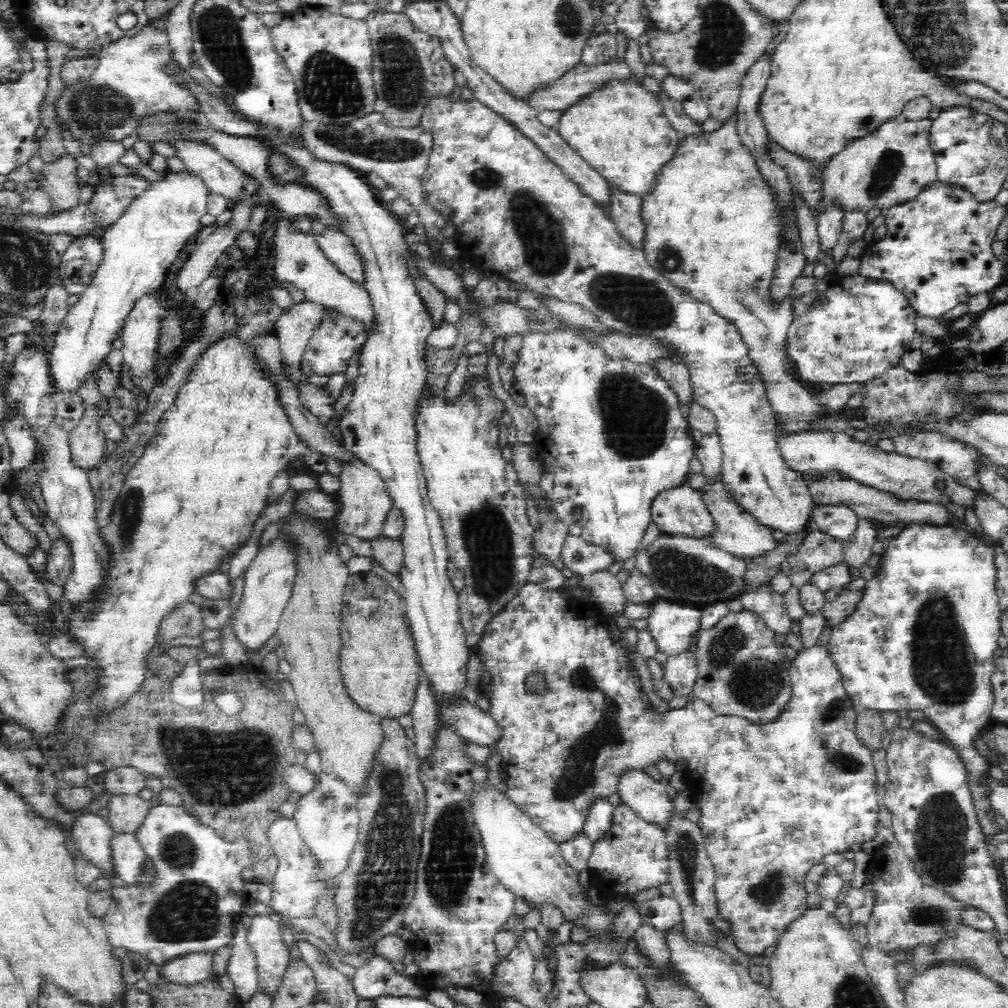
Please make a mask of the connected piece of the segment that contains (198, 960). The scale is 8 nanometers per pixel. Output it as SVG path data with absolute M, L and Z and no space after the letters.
M194 952L169 960L161 966L159 974L168 980L179 981L180 984L196 984L206 980L214 968L212 962L214 952Z

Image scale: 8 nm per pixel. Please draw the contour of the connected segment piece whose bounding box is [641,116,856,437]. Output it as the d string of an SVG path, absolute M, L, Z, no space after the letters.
M732 116L732 118L728 120L727 123L724 123L718 130L687 136L679 144L672 160L664 164L662 171L660 171L660 178L656 180L656 188L642 199L641 213L643 221L646 223L642 249L648 264L651 264L651 267L654 268L656 272L659 272L662 276L668 277L668 280L671 280L671 283L678 288L684 288L691 297L710 305L716 311L718 316L723 316L731 324L736 326L736 329L740 333L740 336L748 349L749 357L756 365L756 368L758 368L760 378L763 380L764 386L766 387L766 394L770 406L775 412L775 428L778 436L798 435L810 431L820 419L830 419L834 415L836 415L836 417L840 415L840 417L848 418L854 416L856 411L848 406L836 409L827 408L826 404L819 403L819 400L815 398L814 393L804 389L796 380L793 380L790 375L791 369L787 358L786 342L787 332L795 318L795 313L790 302L784 302L784 300L778 301L775 300L775 297L771 296L771 280L775 276L775 268L778 267L779 248L783 247L783 244L787 243L788 239L791 239L791 237L786 235L790 234L790 232L787 232L787 226L790 223L794 223L796 229L798 229L797 216L795 216L795 209L792 207L792 204L783 204L783 201L779 200L779 197L776 198L776 196L778 196L777 190L774 189L772 185L768 185L768 182L764 179L764 174L760 173L758 165L756 164L756 159L750 155L750 151L741 144L735 126L736 118L735 116Z

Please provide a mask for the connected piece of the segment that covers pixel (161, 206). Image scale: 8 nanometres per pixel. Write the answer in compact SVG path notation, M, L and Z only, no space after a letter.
M168 168L160 173L162 180L149 182L149 188L134 196L124 208L124 212L102 232L102 262L92 282L82 294L79 294L78 302L70 307L68 314L63 318L49 354L51 376L55 377L55 384L58 384L59 388L77 391L88 374L96 376L95 373L105 364L108 352L113 349L112 343L119 337L121 326L124 325L124 316L132 310L136 298L144 296L146 292L163 293L165 277L172 263L179 255L185 255L189 249L187 241L202 227L200 218L207 213L207 200L210 195L210 189L204 185L203 178L189 170L176 174Z

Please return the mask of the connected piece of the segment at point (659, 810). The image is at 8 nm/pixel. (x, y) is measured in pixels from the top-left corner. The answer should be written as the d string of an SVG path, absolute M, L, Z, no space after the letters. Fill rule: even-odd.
M624 768L618 776L616 790L624 805L639 813L646 821L655 821L665 828L668 813L673 804L666 794L665 786L643 770Z

